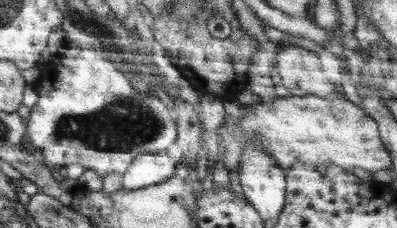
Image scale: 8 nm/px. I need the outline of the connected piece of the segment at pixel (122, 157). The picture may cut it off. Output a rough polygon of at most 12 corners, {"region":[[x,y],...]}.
{"region":[[95,48],[43,63],[27,144],[102,178],[178,138]]}

